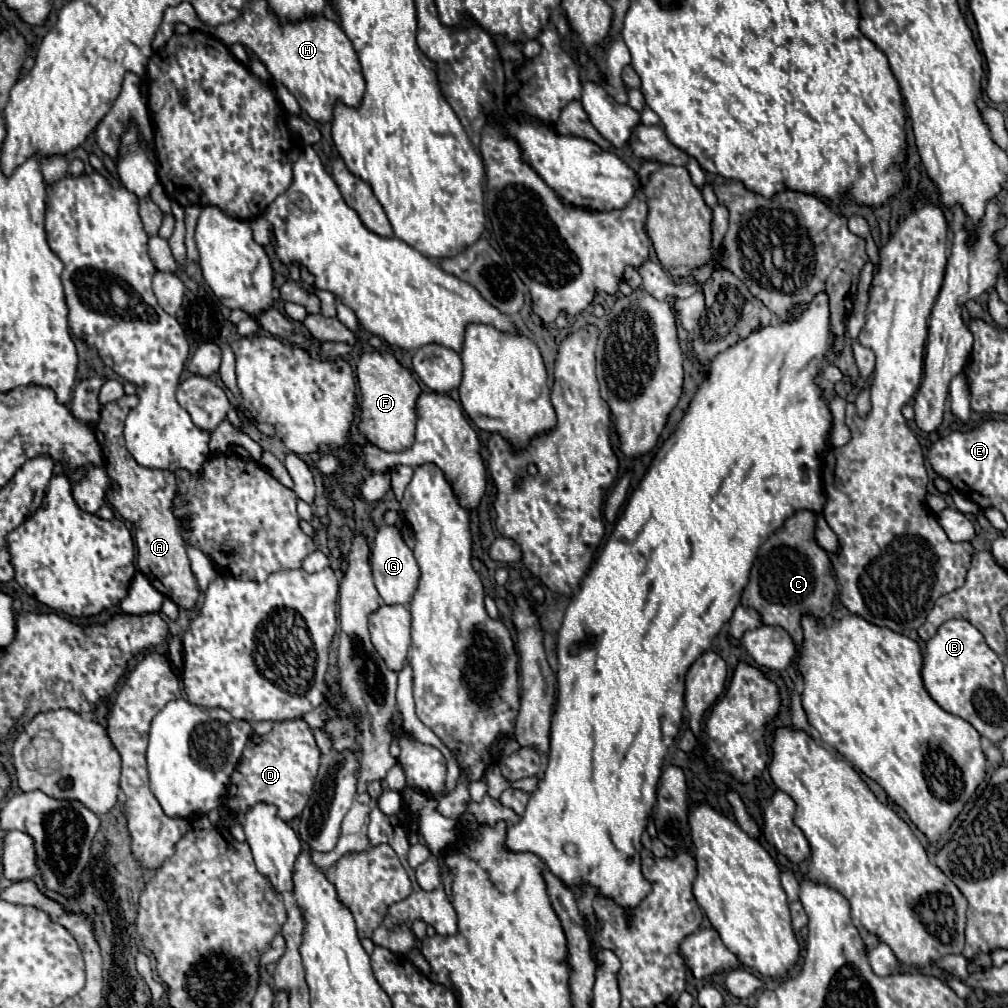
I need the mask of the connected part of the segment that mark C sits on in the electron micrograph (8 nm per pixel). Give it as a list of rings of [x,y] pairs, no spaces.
[[[799,510],[787,518],[785,524],[759,548],[759,562],[753,564],[749,584],[741,596],[741,604],[755,608],[763,624],[787,630],[795,646],[801,646],[803,642],[803,632],[799,628],[801,616],[813,614],[819,620],[827,618],[837,594],[837,582],[831,574],[827,552],[815,540],[815,526],[816,515],[808,510]]]

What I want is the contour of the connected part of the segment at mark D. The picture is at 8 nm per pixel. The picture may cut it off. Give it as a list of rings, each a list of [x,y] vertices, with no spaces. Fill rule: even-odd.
[[[289,720],[275,724],[271,732],[263,736],[253,736],[243,756],[231,776],[231,786],[227,794],[227,808],[233,814],[243,814],[243,808],[251,804],[251,800],[267,800],[279,808],[279,816],[291,822],[299,816],[311,796],[311,788],[319,768],[319,748],[311,734],[311,728],[305,720]]]

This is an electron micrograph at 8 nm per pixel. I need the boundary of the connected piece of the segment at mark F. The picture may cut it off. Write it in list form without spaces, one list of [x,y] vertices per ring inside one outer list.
[[[363,352],[357,364],[357,382],[361,390],[359,432],[371,444],[387,452],[411,448],[415,442],[415,396],[421,392],[411,370],[403,368],[395,356],[387,352]]]

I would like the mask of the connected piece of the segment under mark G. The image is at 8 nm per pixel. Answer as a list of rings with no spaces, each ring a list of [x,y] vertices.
[[[381,524],[377,528],[377,536],[373,540],[373,556],[371,556],[371,568],[375,586],[383,598],[385,604],[405,604],[411,602],[411,592],[415,592],[415,584],[419,580],[419,566],[415,564],[413,552],[407,548],[405,540],[401,538],[401,532],[397,526]]]

